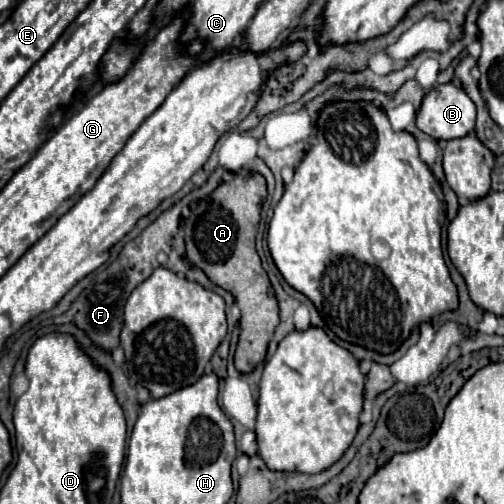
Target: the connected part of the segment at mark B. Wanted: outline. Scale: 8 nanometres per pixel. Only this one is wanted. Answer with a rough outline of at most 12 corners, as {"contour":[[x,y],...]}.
{"contour":[[454,84],[432,88],[416,126],[452,140],[474,132],[476,106]]}

